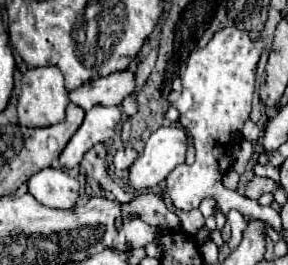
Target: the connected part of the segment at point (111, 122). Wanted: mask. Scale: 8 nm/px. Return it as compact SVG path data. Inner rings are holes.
M93 107L87 111L83 125L71 137L67 147L63 149L59 163L63 167L75 167L81 163L81 157L97 143L109 141L115 135L115 129L121 121L121 109L115 107Z

